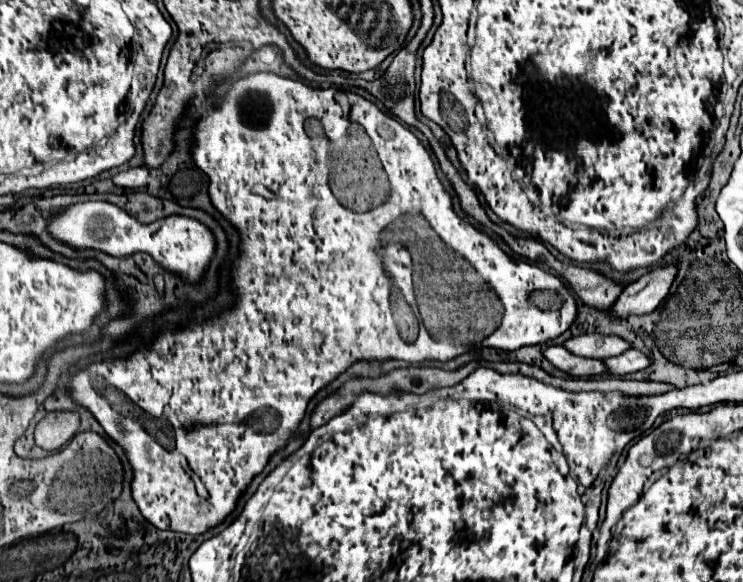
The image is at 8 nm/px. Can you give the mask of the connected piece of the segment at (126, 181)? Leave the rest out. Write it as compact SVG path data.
M129 168L119 172L113 182L123 188L145 188L149 180L149 170L147 168Z

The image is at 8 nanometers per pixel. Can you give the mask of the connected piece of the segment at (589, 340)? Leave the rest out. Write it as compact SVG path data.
M583 334L577 338L569 338L563 342L563 348L567 348L571 354L585 356L585 358L611 358L621 354L629 348L629 344L623 338L617 336L605 336L605 334Z

